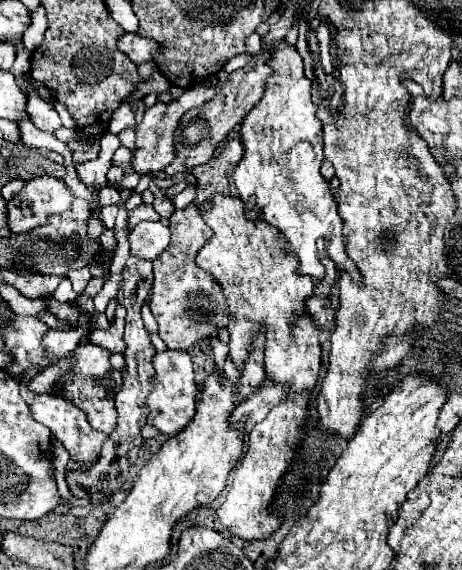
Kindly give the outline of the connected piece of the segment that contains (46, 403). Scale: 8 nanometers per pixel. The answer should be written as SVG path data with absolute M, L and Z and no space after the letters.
M39 394L33 398L33 402L29 404L29 410L31 410L31 416L33 420L41 422L43 426L47 426L51 430L51 434L61 440L61 444L67 448L67 452L71 454L71 460L73 462L79 462L79 464L87 464L87 462L93 462L99 458L99 452L101 452L101 446L103 442L107 440L105 434L93 430L87 422L87 416L85 412L81 412L75 404L69 404L69 400L61 398L61 396L51 396L51 394Z

